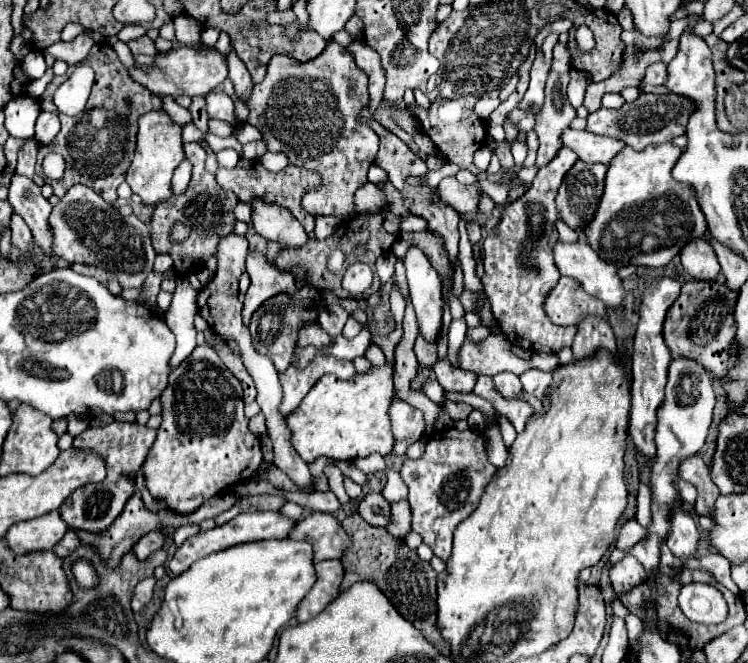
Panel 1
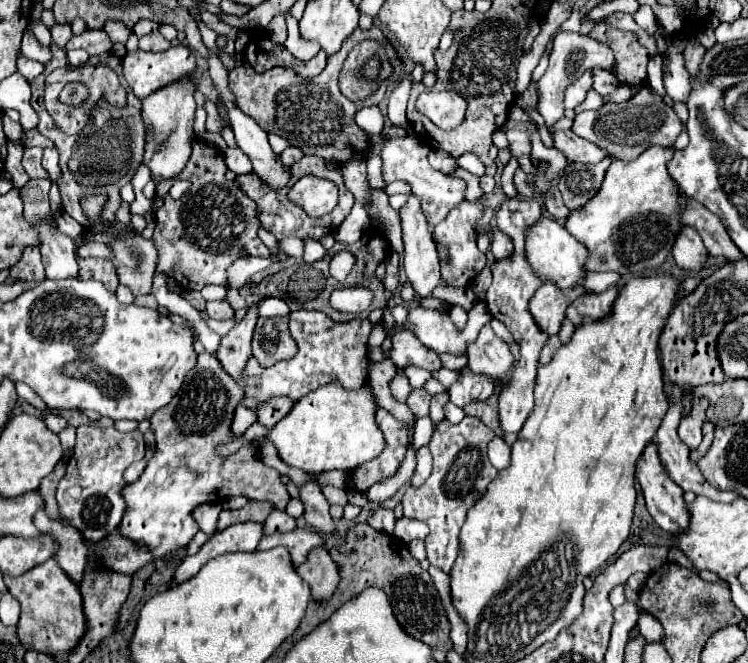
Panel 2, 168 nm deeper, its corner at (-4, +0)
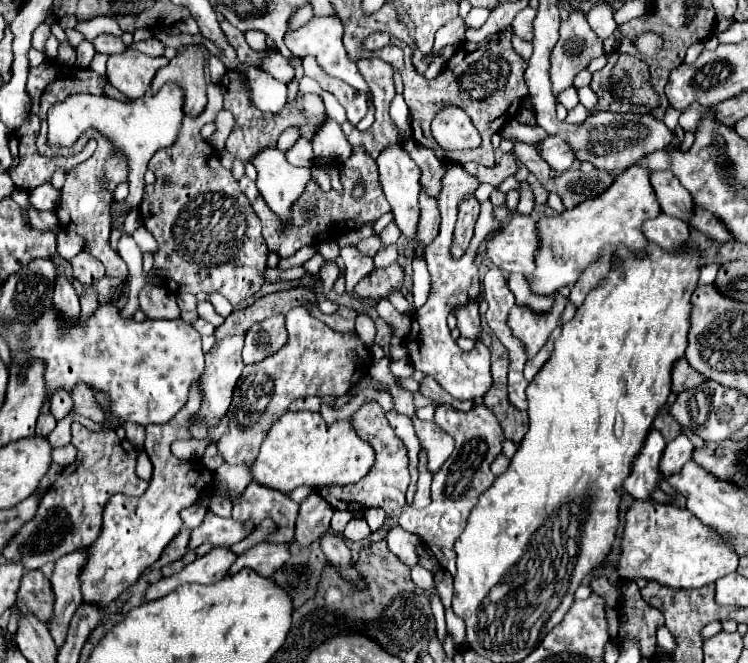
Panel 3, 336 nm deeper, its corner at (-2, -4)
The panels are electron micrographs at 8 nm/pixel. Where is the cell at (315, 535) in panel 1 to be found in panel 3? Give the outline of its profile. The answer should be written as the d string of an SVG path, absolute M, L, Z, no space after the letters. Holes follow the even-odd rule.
M261 542L249 550L245 550L235 564L229 568L229 574L239 572L241 568L251 568L257 574L263 576L271 576L275 574L285 562L289 562L291 558L291 550L289 544L269 544L269 542Z

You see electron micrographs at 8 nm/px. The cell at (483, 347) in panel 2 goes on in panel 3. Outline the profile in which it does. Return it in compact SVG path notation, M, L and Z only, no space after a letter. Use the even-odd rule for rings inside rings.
M469 302L465 308L457 312L457 328L463 338L471 338L473 342L481 340L481 318L479 318L479 306L477 302Z

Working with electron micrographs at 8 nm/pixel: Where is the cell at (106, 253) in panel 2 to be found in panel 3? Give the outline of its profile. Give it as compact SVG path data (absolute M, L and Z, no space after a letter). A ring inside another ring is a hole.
M163 86L155 96L143 96L131 102L119 102L109 96L91 96L91 94L77 94L69 96L65 102L55 104L49 110L49 144L61 144L61 146L71 146L79 134L87 128L95 128L103 132L117 150L125 154L129 160L129 196L121 202L113 204L115 214L123 214L129 208L137 208L143 198L143 174L147 171L149 158L159 150L167 148L175 142L181 120L183 120L183 110L181 110L181 90L177 86Z

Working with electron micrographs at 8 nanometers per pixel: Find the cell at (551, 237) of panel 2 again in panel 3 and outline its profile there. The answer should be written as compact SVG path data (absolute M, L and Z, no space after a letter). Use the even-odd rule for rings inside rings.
M515 216L489 240L487 258L505 272L521 272L527 276L535 270L539 248L541 236L537 220L531 216Z

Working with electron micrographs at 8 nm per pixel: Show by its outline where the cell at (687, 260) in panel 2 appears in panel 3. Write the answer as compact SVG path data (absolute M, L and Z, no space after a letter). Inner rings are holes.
M659 214L657 218L645 222L643 230L649 242L655 242L667 252L673 252L673 250L677 252L677 248L683 248L691 238L689 224L667 214Z

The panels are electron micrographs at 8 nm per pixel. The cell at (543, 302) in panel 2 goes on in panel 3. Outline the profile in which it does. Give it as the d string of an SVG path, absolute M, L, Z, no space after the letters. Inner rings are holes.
M555 292L553 298L553 308L543 314L531 310L529 306L513 306L513 310L509 312L509 328L517 338L525 342L529 358L533 358L543 348L549 334L557 328L557 320L567 304L567 298L559 292Z

